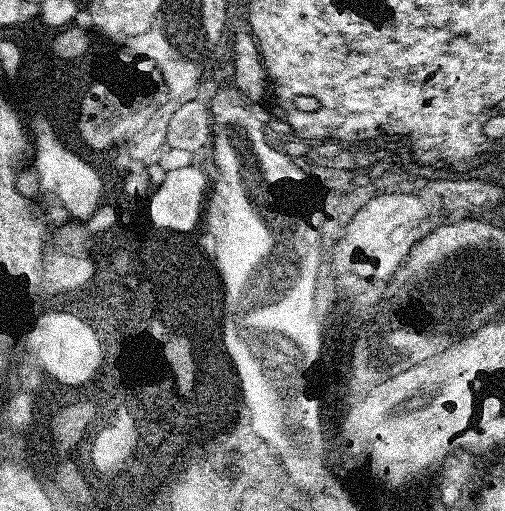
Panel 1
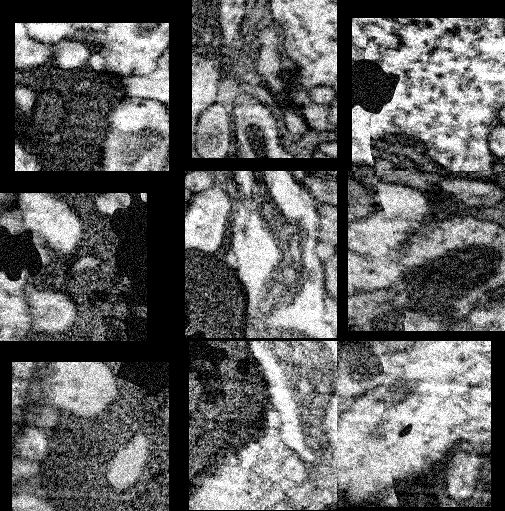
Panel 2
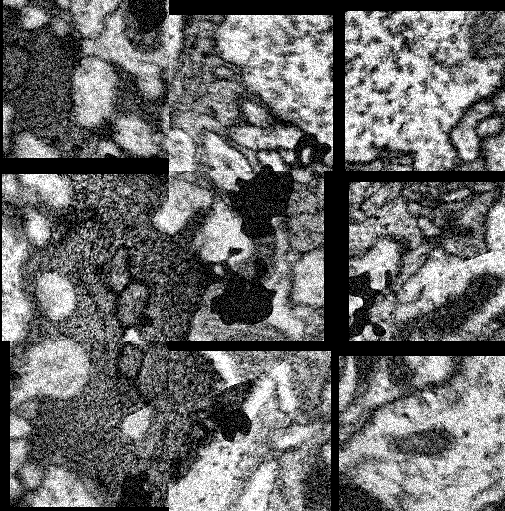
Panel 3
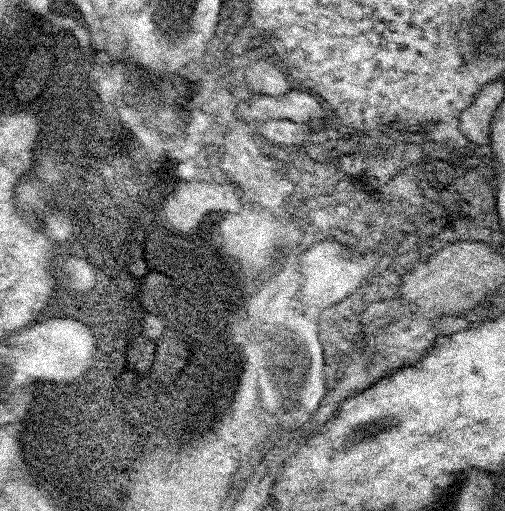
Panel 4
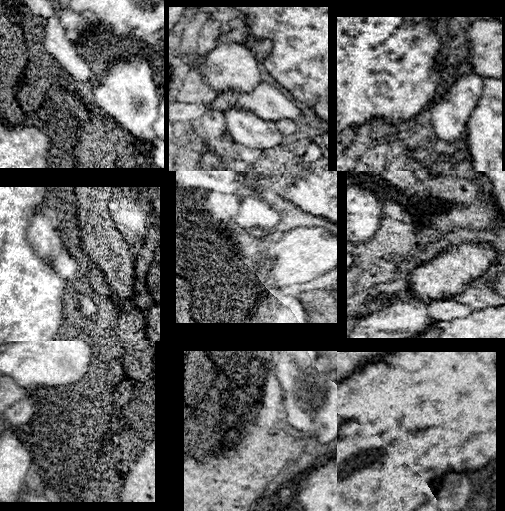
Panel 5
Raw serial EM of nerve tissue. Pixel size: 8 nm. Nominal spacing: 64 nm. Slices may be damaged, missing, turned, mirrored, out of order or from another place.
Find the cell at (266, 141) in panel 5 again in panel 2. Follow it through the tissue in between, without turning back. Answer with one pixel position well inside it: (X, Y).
(294, 123)

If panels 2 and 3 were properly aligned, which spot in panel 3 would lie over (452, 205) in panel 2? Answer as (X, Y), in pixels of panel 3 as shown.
(434, 243)

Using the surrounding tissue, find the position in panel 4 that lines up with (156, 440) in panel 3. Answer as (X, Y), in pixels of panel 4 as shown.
(128, 450)

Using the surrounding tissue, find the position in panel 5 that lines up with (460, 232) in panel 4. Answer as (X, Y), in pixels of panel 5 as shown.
(457, 219)

